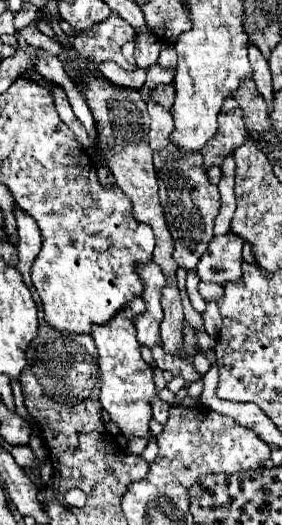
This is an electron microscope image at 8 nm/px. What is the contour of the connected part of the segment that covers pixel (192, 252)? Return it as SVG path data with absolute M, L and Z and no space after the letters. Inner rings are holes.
M153 88L149 92L149 102L147 110L151 116L151 148L155 156L155 170L157 170L157 180L159 180L159 196L163 200L163 210L165 210L165 220L171 232L171 238L175 242L175 252L173 258L177 260L179 266L191 270L197 266L201 254L207 250L209 240L213 238L213 220L217 218L221 210L221 196L215 184L209 182L207 170L203 168L203 158L199 152L195 154L181 154L177 146L169 142L169 134L173 130L173 118L167 108L157 104L153 100Z

